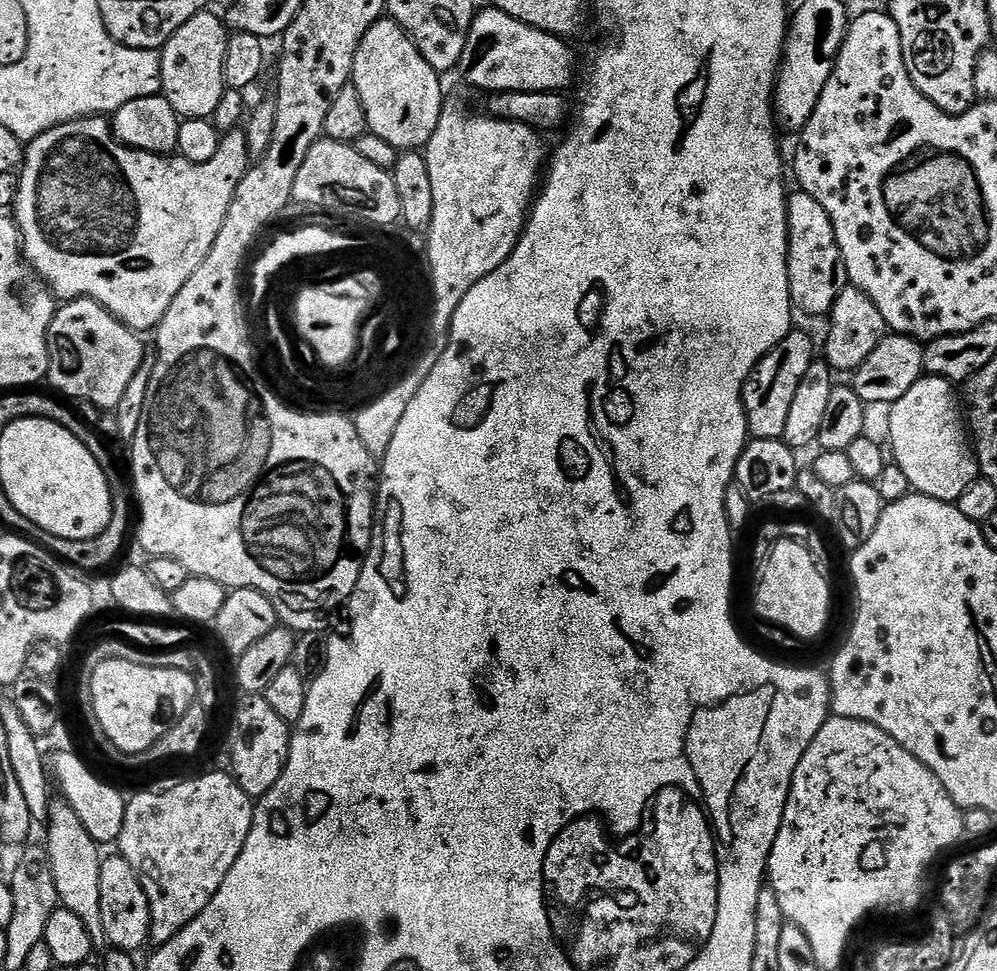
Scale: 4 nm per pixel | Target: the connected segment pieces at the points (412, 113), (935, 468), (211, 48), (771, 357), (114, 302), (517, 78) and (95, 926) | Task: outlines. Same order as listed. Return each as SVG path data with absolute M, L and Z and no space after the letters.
M382 18L378 22L374 22L374 26L370 26L370 30L366 30L366 34L358 46L358 54L354 58L350 82L358 90L358 98L362 98L362 110L366 110L366 122L368 123L368 131L371 135L383 138L384 141L390 142L390 146L394 146L398 150L424 150L427 149L434 130L438 130L440 115L446 103L444 88L440 85L440 80L442 80L441 73L436 72L434 66L430 66L430 62L426 62L426 58L422 58L422 54L418 54L418 46L414 46L414 42L406 34L406 30L402 30L402 26L398 26L396 20Z
M921 376L898 402L891 405L887 439L893 446L895 467L908 479L909 489L919 495L949 502L959 496L980 476L980 465L970 443L966 416L962 411L953 381L940 376Z
M211 10L194 14L190 22L182 22L178 30L159 49L160 90L174 106L176 115L186 120L206 120L218 110L222 94L226 91L224 67L226 66L226 46L230 29Z
M794 330L780 345L774 350L770 350L770 354L766 354L758 361L756 369L748 375L748 381L744 384L744 413L748 423L748 435L751 439L778 440L783 437L786 430L786 418L790 414L790 405L794 403L794 394L797 393L798 385L802 383L806 370L810 370L817 352L817 345L816 348L812 345L812 340L806 333Z
M87 116L84 120L66 122L62 126L54 126L54 130L46 130L46 134L34 138L27 145L22 167L18 172L20 185L14 205L14 219L17 228L20 229L20 243L29 269L51 288L52 295L57 301L93 300L110 314L114 314L114 318L118 318L133 332L151 333L162 322L166 310L170 310L170 302L178 298L178 290L186 286L190 274L194 274L194 270L202 266L202 258L210 254L210 246L214 246L214 238L218 238L218 230L222 230L222 222L226 222L226 210L230 210L234 190L238 190L238 182L242 182L242 178L248 173L250 167L248 143L250 143L249 137L243 131L223 133L220 137L218 154L214 154L210 162L195 164L176 154L157 154L126 147L112 133L111 123L102 116Z
M488 6L486 10L477 11L476 17L472 20L470 26L470 34L466 38L466 50L462 50L462 58L458 69L459 75L464 75L464 80L472 88L481 88L487 94L499 94L501 92L558 92L563 93L564 88L568 88L572 84L572 75L576 72L576 60L572 57L572 52L567 48L565 41L558 36L552 36L548 32L538 30L534 26L530 26L526 22L522 22L518 18L510 18L510 14L506 14L502 10Z
M62 798L51 801L46 830L46 847L50 854L50 868L54 870L54 884L58 886L59 907L70 910L70 914L74 914L81 920L82 926L86 926L86 934L90 934L93 949L107 949L109 942L106 930L102 927L101 845L90 838L90 830L82 826L82 818L78 818L70 802Z

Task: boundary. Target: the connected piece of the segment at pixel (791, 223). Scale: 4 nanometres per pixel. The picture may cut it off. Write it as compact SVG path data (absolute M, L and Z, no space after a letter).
M796 190L788 197L788 277L792 307L797 313L805 312L808 316L827 317L831 313L838 294L846 286L842 250L838 250L838 238L830 222L830 214L822 210L819 202L814 202L810 194Z

